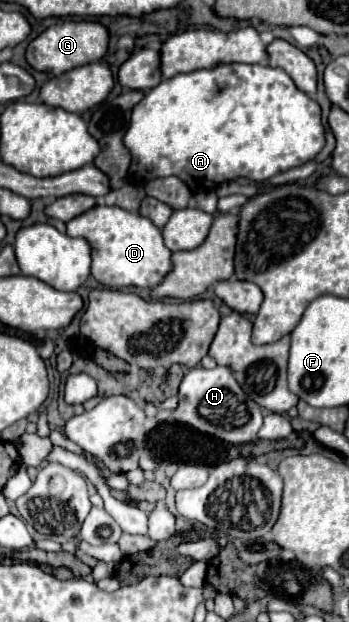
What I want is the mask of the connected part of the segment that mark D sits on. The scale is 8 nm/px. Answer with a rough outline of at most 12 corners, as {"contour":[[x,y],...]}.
{"contour":[[96,205],[66,223],[92,243],[98,283],[154,289],[172,271],[162,231]]}

